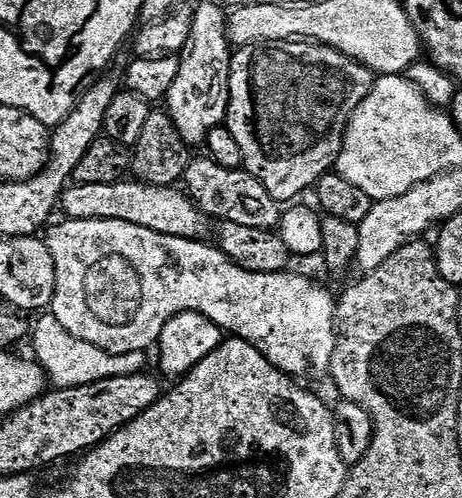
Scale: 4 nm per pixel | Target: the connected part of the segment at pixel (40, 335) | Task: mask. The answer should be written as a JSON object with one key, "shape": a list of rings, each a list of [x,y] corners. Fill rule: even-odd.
{"shape":[[[49,313],[43,314],[39,323],[32,327],[32,340],[34,339],[33,358],[41,365],[46,373],[46,378],[55,388],[75,387],[76,385],[88,385],[92,381],[100,381],[108,377],[124,377],[136,375],[143,370],[142,367],[148,358],[147,352],[133,351],[132,353],[120,353],[113,355],[88,341],[80,341],[80,337],[72,337],[56,321],[56,317]]]}

